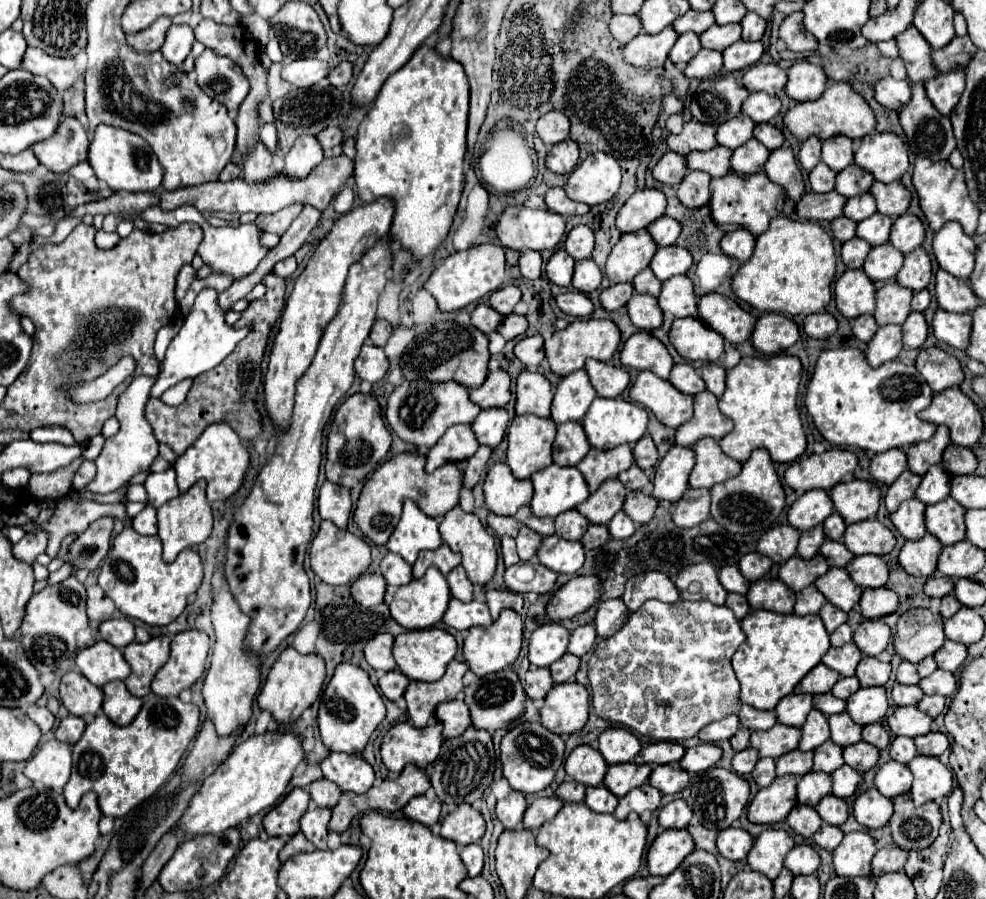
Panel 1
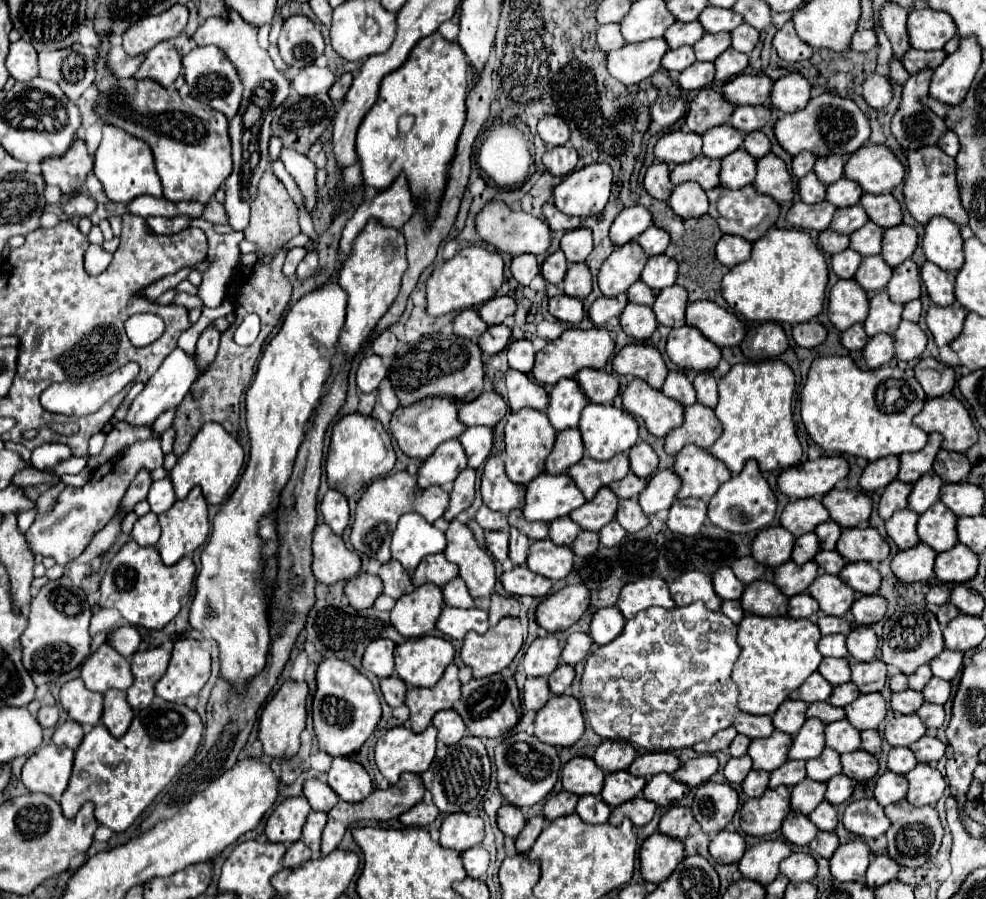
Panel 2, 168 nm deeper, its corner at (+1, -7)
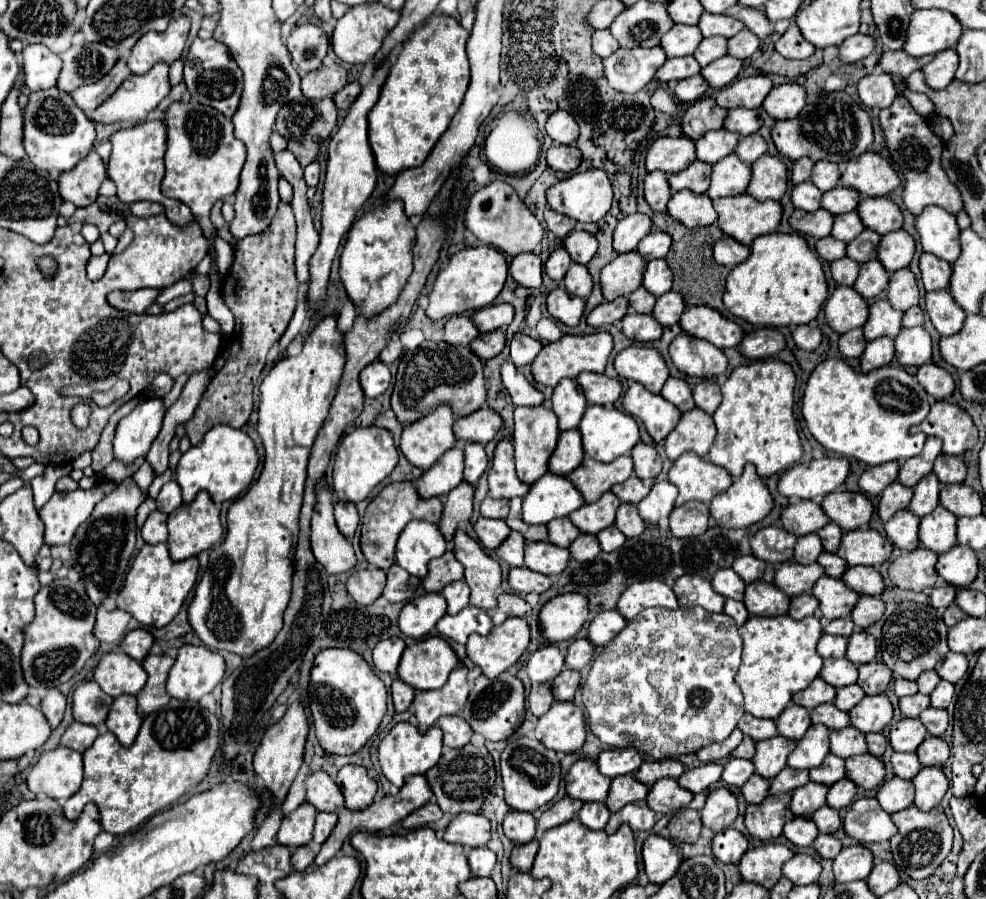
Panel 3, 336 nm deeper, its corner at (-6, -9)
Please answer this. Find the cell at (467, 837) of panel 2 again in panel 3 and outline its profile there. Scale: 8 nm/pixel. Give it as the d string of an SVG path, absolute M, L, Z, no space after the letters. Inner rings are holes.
M459 813L449 827L445 829L443 839L449 843L459 843L459 845L475 845L483 847L487 845L491 837L491 825L489 819L481 813Z

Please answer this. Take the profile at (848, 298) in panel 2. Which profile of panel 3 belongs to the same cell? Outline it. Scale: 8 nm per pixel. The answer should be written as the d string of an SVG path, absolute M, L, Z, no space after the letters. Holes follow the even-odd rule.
M837 287L825 303L825 317L829 327L841 335L867 323L869 305L853 287Z

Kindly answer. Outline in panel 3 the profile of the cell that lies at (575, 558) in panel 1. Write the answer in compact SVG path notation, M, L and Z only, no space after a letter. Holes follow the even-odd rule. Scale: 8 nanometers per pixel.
M527 543L525 545L525 565L531 571L543 573L543 575L559 575L563 569L567 569L571 559L569 549L545 543Z

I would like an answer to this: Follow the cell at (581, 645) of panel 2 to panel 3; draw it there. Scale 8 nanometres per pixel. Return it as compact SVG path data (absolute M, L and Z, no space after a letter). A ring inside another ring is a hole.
M575 639L569 649L567 649L567 657L565 657L565 665L569 669L583 669L593 657L593 645L589 639Z

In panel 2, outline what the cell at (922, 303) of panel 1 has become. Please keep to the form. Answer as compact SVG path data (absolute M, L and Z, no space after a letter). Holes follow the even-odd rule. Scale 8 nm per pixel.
M914 299L914 301L910 301L910 303L906 303L906 305L904 305L902 319L906 319L906 321L918 321L920 313L922 313L922 305L920 305L920 301L918 301L918 299Z

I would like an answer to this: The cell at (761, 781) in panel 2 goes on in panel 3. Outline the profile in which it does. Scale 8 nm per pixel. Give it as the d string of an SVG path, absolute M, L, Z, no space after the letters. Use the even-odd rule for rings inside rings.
M753 773L749 777L749 781L741 787L741 793L743 793L747 803L761 803L767 797L767 793L769 793L769 785L771 785L769 779L759 777L757 773Z

